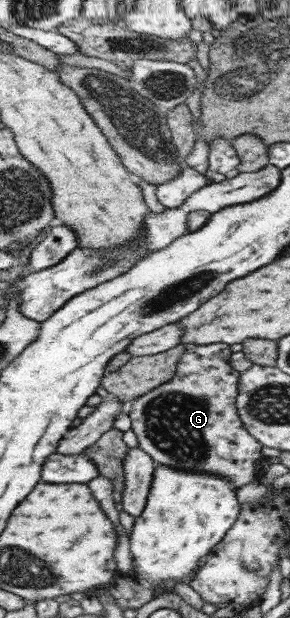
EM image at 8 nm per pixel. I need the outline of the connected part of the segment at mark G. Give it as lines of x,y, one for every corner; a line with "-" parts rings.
226,343
189,345
176,366
174,378
135,399
129,415
133,420
133,431
140,441
139,447
158,464
224,477
236,490
263,476
262,471
254,468
254,461
263,458
260,455
263,446
241,427
236,407
239,372
229,365
230,355

